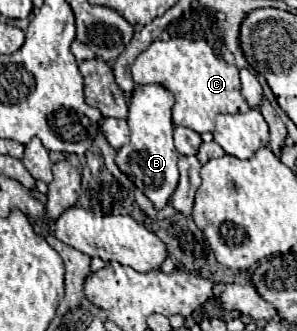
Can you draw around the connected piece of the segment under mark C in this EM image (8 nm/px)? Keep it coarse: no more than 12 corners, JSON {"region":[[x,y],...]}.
{"region":[[155,40],[135,58],[137,84],[175,96],[173,124],[213,132],[251,110],[237,66],[205,40]]}

